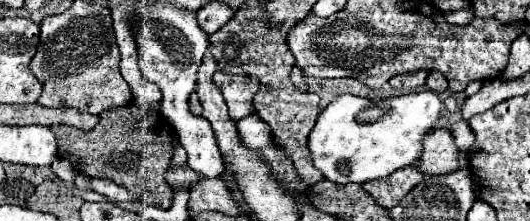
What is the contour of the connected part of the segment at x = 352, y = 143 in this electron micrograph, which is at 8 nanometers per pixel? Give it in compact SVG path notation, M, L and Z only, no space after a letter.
M413 91L409 95L389 97L389 99L365 99L357 95L339 95L329 103L317 117L313 131L309 133L309 151L313 155L313 165L333 183L365 183L391 175L393 171L413 165L421 157L423 137L433 131L435 123L441 119L441 99L437 93Z

